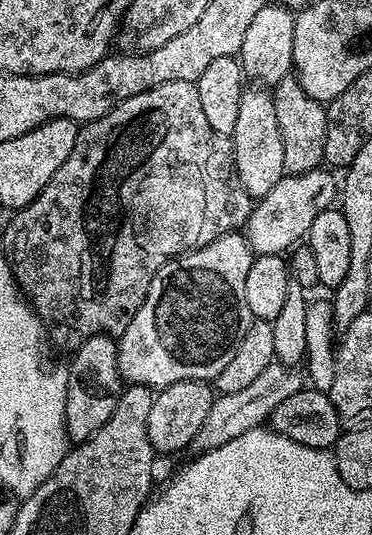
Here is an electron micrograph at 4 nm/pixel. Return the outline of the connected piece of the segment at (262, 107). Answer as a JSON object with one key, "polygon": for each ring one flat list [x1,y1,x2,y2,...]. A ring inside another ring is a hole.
{"polygon":[[252,84,242,92,242,104,238,104,238,120,234,123,232,151,234,164,238,172,238,180,242,180,242,188,254,200,266,196,278,180,286,173,282,160,282,132,278,132,278,116,274,112,274,100,267,89]]}

